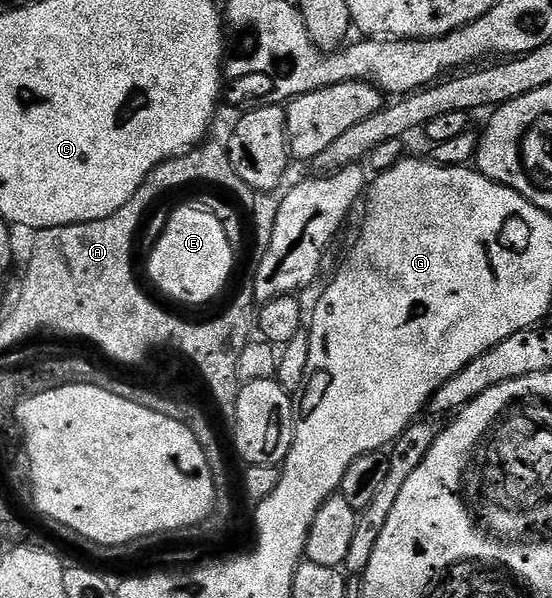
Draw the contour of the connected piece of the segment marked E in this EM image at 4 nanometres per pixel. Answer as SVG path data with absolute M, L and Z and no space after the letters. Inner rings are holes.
M205 207L178 208L150 252L150 276L162 292L186 304L206 304L222 292L234 272L236 249L228 246L224 226Z

